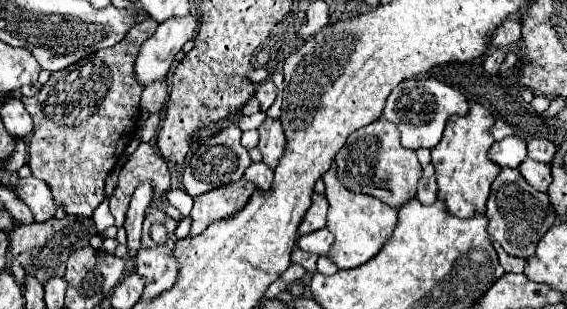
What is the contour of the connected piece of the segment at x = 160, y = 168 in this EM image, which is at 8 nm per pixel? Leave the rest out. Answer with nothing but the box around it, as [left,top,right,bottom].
[110,143,170,227]

